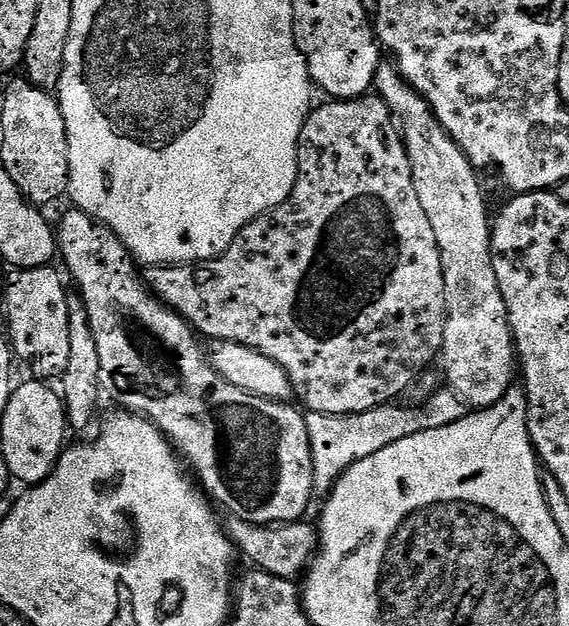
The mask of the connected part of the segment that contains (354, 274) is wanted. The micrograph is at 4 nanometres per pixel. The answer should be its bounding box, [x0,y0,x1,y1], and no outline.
[141,96,447,414]

